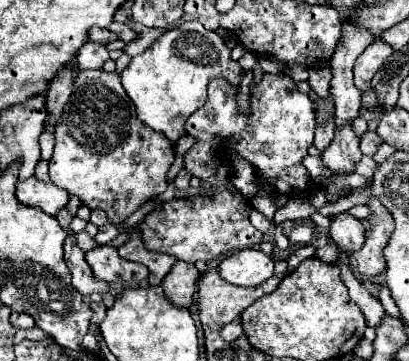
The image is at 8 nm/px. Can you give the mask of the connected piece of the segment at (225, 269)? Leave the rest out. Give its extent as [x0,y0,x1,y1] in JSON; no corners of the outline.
[219,248,273,286]

